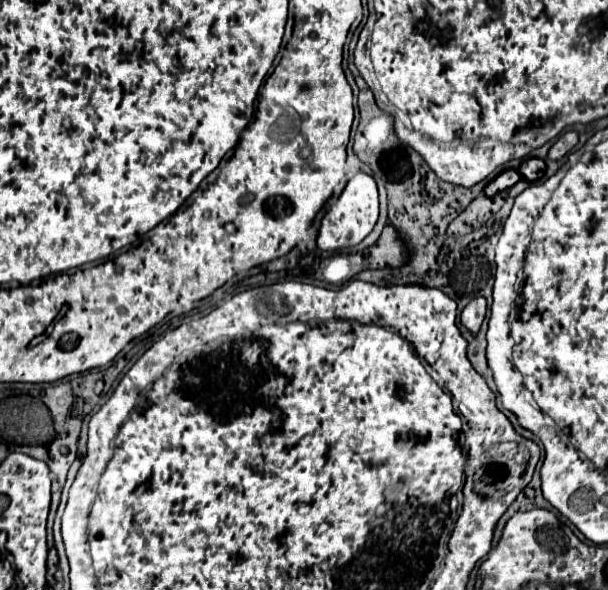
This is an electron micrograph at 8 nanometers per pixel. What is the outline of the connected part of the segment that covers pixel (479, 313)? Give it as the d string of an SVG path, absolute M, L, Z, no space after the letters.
M477 296L473 298L461 312L461 324L473 334L477 336L479 330L481 330L481 324L485 320L485 314L487 314L487 302L483 296Z

